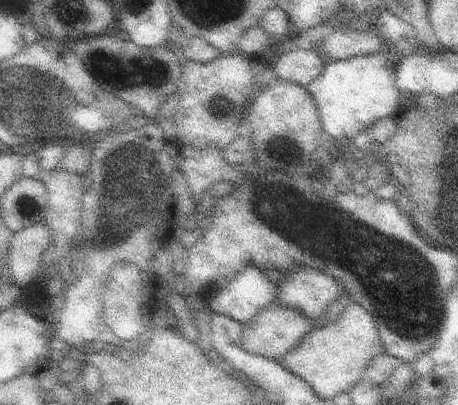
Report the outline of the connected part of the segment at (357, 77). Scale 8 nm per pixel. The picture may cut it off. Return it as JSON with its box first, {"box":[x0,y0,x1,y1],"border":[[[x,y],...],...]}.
{"box":[307,50,403,138],"border":[[[389,50],[387,54],[355,56],[349,60],[329,62],[321,76],[307,84],[309,96],[313,96],[319,110],[323,132],[337,138],[353,138],[355,134],[367,132],[381,118],[397,118],[403,102],[401,90],[395,82],[395,66],[401,54]]]}

